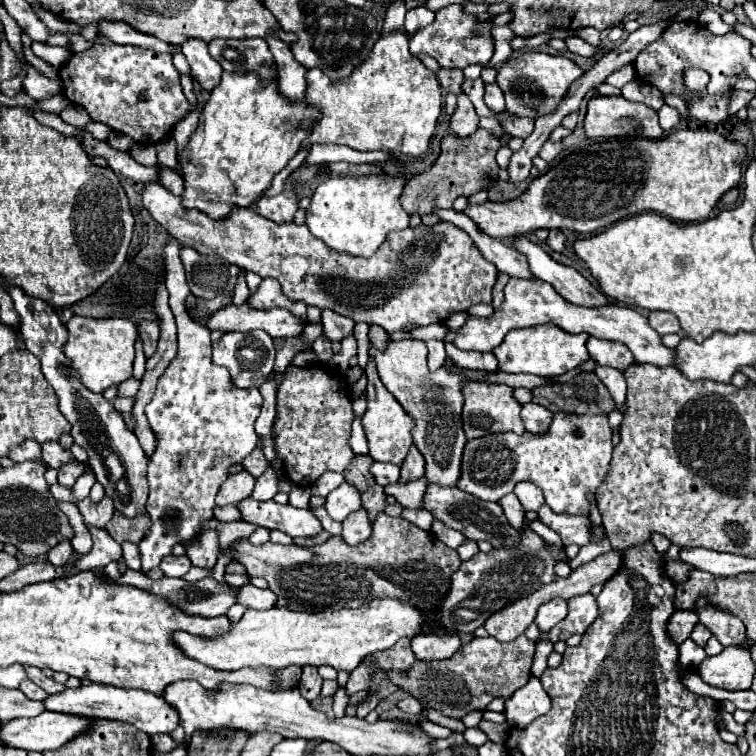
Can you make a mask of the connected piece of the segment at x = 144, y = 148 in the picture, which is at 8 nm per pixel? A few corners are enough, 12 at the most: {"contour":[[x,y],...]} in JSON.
{"contour":[[134,144],[132,154],[140,164],[158,164],[154,144]]}

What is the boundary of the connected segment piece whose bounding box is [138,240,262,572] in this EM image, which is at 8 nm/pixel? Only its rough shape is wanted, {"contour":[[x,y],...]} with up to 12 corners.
{"contour":[[166,252],[178,354],[146,418],[142,572],[214,518],[256,448],[258,388],[230,384]]}

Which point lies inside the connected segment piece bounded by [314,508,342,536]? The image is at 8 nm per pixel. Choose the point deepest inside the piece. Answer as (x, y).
(329, 525)

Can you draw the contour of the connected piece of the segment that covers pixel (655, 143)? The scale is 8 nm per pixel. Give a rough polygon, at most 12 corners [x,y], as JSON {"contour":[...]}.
{"contour":[[714,130],[588,144],[508,202],[498,238],[706,220],[746,148]]}

